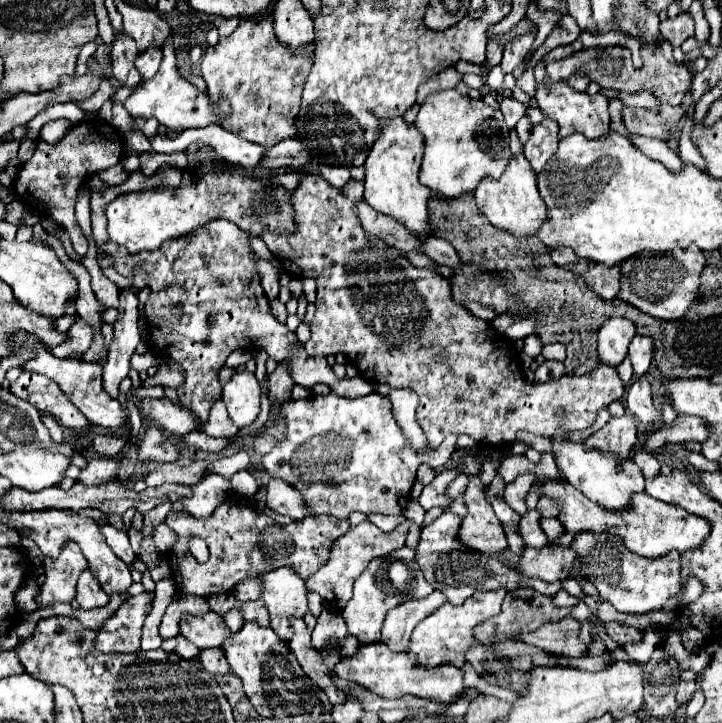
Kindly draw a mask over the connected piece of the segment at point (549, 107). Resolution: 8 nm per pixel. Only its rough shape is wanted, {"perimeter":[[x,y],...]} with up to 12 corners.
{"perimeter":[[543,80],[535,100],[559,138],[609,132],[609,100]]}

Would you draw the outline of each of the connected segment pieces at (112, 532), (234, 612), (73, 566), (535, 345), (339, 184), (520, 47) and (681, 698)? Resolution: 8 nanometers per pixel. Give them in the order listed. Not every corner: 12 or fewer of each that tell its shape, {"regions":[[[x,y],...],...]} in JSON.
{"regions":[[[105,524],[101,534],[107,546],[125,564],[133,564],[135,554],[125,532]],[[239,608],[223,616],[231,632],[243,626],[243,612]],[[73,540],[43,558],[39,604],[69,602],[87,560]],[[527,336],[523,354],[535,358],[541,354],[539,336]],[[321,164],[323,176],[333,188],[351,180],[349,168]],[[535,34],[503,50],[501,68],[511,74],[525,60]],[[679,682],[677,702],[687,704],[691,700],[697,684]]]}

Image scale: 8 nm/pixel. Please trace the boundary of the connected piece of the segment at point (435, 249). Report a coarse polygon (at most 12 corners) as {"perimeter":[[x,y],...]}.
{"perimeter":[[419,238],[423,254],[449,268],[461,266],[453,246],[441,238]]}

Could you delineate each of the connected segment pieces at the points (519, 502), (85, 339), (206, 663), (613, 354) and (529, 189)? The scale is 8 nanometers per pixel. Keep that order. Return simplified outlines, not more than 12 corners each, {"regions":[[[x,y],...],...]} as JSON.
{"regions":[[[535,474],[505,484],[505,500],[521,516]],[[77,318],[55,356],[81,356],[93,342],[93,328]],[[219,648],[199,650],[201,666],[211,674],[229,674]],[[609,318],[599,328],[599,358],[617,368],[625,358],[635,324]],[[511,156],[499,178],[475,188],[479,210],[513,236],[547,218],[535,172]]]}

